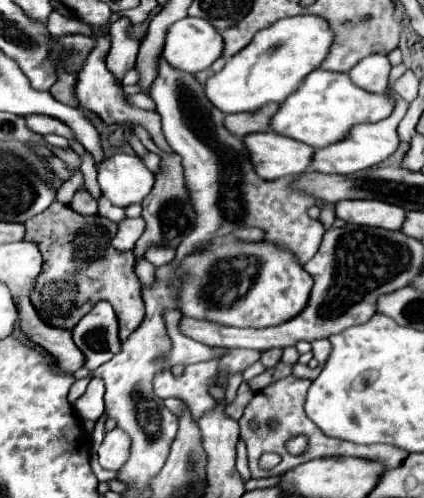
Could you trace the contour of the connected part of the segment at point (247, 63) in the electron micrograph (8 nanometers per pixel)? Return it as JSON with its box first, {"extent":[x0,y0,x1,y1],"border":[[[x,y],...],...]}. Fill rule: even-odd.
{"extent":[206,16,334,114],"border":[[[292,16],[258,32],[252,42],[226,60],[226,66],[206,82],[206,96],[224,114],[254,112],[268,102],[284,102],[302,80],[328,56],[334,32],[322,16]]]}

